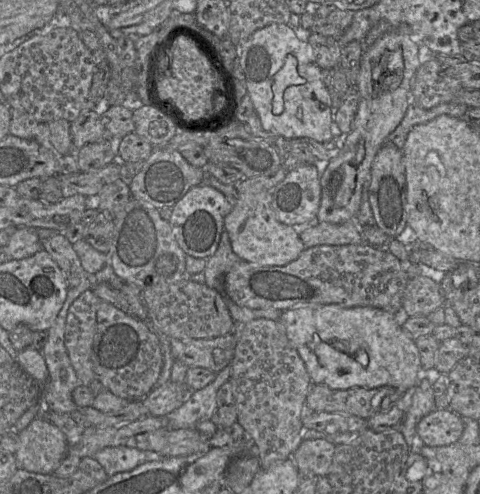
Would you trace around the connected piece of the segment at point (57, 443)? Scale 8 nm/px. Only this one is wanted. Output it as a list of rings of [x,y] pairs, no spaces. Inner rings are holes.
[[[38,416],[18,433],[19,448],[15,453],[19,468],[41,474],[53,474],[68,454],[66,435],[54,424]]]

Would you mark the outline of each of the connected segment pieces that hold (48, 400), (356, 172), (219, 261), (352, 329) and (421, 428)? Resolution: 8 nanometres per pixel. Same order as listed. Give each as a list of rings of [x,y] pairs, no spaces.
[[[86,275],[82,282],[73,288],[69,288],[65,302],[54,322],[54,324],[48,329],[47,340],[42,350],[42,354],[45,358],[45,362],[48,369],[48,379],[42,386],[42,402],[44,409],[52,410],[58,413],[70,413],[77,410],[76,404],[73,401],[73,391],[76,387],[82,385],[79,380],[68,355],[68,351],[65,345],[65,330],[66,320],[69,312],[69,308],[77,297],[85,290],[94,288],[93,276]]]
[[[392,29],[380,36],[364,51],[356,81],[360,101],[352,122],[352,129],[348,134],[344,135],[344,145],[339,154],[321,166],[321,201],[317,214],[318,222],[338,224],[357,215],[361,204],[362,187],[370,176],[372,163],[380,148],[386,143],[388,135],[396,129],[404,118],[411,103],[412,80],[421,65],[419,50],[420,44],[413,40],[409,34]]]
[[[224,230],[216,252],[208,258],[203,273],[188,275],[192,280],[205,283],[210,288],[222,292],[224,277],[239,261],[244,261],[233,251],[227,232]]]
[[[314,304],[284,310],[278,320],[284,326],[290,343],[304,361],[314,384],[325,384],[333,389],[392,386],[406,392],[419,383],[422,367],[416,342],[403,329],[402,318],[404,315],[397,316],[371,306]]]
[[[436,409],[417,425],[417,435],[426,446],[447,446],[458,441],[464,431],[464,419],[451,409]]]

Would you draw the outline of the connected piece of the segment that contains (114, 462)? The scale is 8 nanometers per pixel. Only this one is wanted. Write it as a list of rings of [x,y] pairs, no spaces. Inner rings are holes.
[[[117,446],[99,450],[94,458],[103,466],[107,475],[111,477],[120,472],[131,471],[148,461],[160,460],[164,457],[155,451]]]

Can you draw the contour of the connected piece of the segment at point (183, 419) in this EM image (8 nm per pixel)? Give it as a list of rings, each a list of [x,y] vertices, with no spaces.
[[[232,364],[217,373],[207,386],[192,391],[190,398],[179,408],[166,415],[170,430],[195,428],[201,420],[211,419],[216,409],[219,388],[231,378]]]

